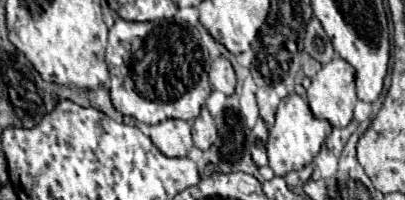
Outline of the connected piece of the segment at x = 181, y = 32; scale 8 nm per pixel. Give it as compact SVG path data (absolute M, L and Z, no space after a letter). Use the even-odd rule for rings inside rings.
M118 17L108 31L106 63L110 69L110 97L112 97L114 107L120 113L130 115L136 121L146 123L146 125L156 125L166 119L184 119L184 121L196 119L204 101L208 99L208 95L212 91L212 87L208 83L210 61L202 49L200 33L196 29L182 27L170 19L136 23L136 21L126 21L126 19Z

